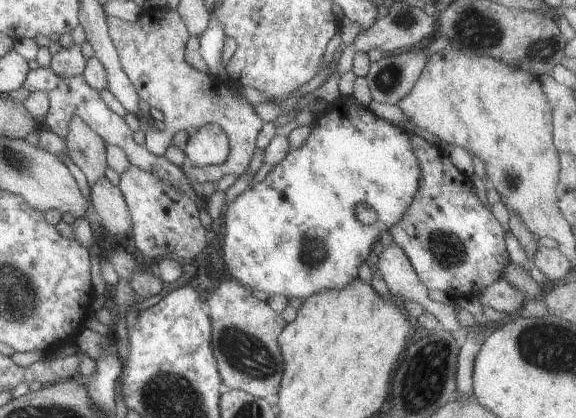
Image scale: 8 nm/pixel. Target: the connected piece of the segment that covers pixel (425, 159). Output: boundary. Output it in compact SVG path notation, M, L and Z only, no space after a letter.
M414 134L411 136L411 143L421 164L423 176L419 182L419 192L413 198L412 205L389 230L393 242L404 251L427 289L442 290L455 300L460 297L468 299L476 297L485 288L499 281L504 268L511 263L506 251L507 230L494 217L490 205L480 200L471 178L458 170L448 158L446 151Z

